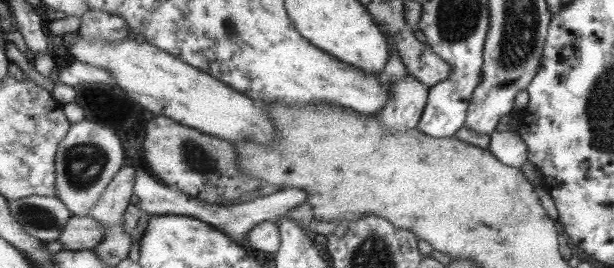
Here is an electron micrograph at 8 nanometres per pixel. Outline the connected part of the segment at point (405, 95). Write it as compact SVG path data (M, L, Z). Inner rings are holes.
M410 73L406 78L390 84L386 106L377 118L388 131L415 128L418 124L428 94L428 87L421 85Z

